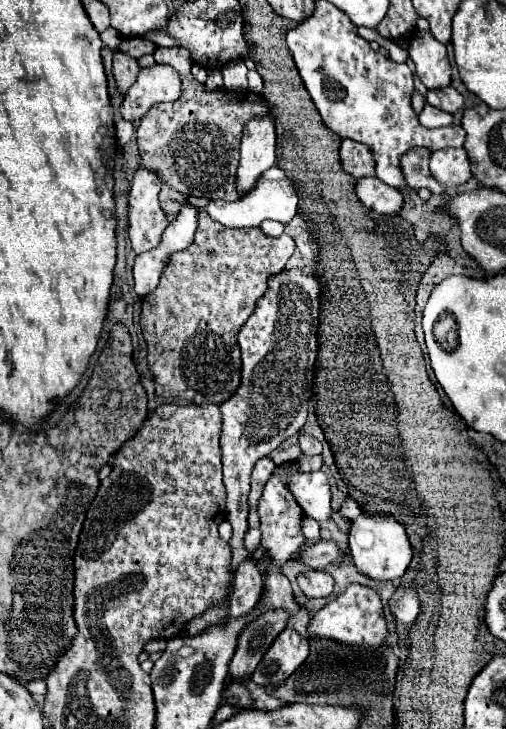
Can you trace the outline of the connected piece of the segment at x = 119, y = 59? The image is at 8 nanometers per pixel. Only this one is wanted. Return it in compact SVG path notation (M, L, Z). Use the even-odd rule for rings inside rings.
M117 51L113 57L113 73L115 73L115 81L121 93L125 93L133 81L137 79L139 73L139 63L135 57L131 57L125 51Z

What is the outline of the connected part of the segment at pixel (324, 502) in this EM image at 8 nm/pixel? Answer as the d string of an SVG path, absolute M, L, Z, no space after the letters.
M321 469L305 475L293 475L293 479L289 479L289 491L293 491L293 497L309 517L319 523L331 521L331 485Z

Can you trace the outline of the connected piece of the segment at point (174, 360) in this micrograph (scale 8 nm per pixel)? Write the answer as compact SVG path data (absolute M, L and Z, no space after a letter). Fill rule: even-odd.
M201 215L195 241L175 255L161 275L161 281L153 293L143 297L141 329L149 347L149 369L153 371L155 393L159 397L181 397L195 405L223 403L233 395L239 383L241 355L237 347L237 333L251 315L257 299L267 291L267 277L285 269L287 259L293 255L295 241L287 235L269 237L259 227L229 229L221 223Z

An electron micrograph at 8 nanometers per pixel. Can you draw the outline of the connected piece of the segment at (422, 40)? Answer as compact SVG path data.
M415 31L409 57L415 63L415 73L427 85L427 89L441 89L451 85L451 65L443 43L423 31Z

